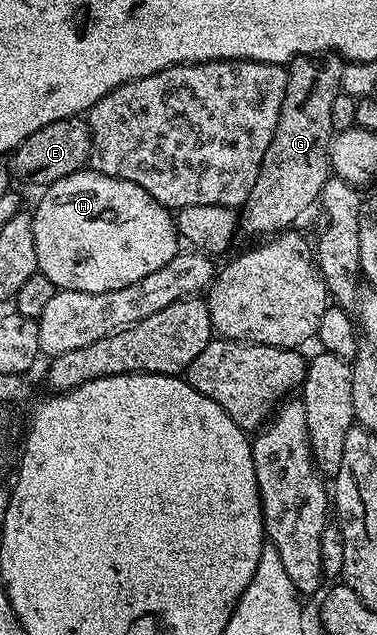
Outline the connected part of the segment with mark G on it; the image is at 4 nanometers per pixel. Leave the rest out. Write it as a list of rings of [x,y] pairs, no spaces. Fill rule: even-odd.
[[[330,52],[324,56],[294,58],[287,66],[287,84],[279,112],[275,136],[263,156],[255,188],[239,210],[239,226],[249,234],[273,236],[285,232],[309,205],[316,203],[323,184],[331,177],[329,144],[335,133],[331,124],[331,107],[335,96],[342,93],[341,77],[345,70],[342,59]]]

